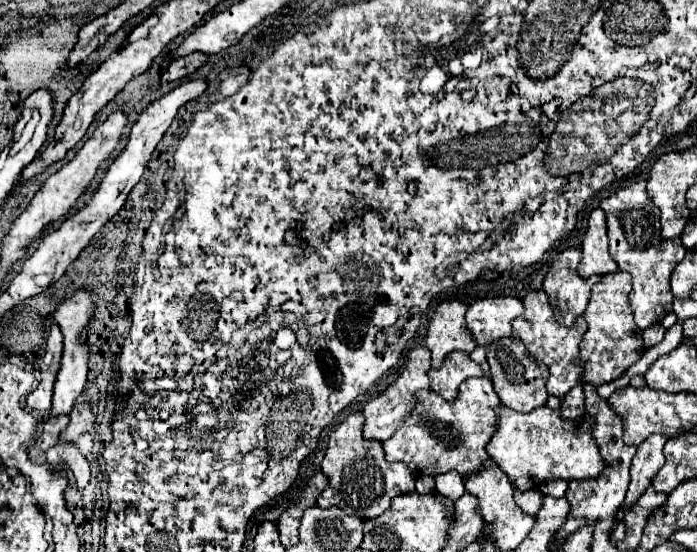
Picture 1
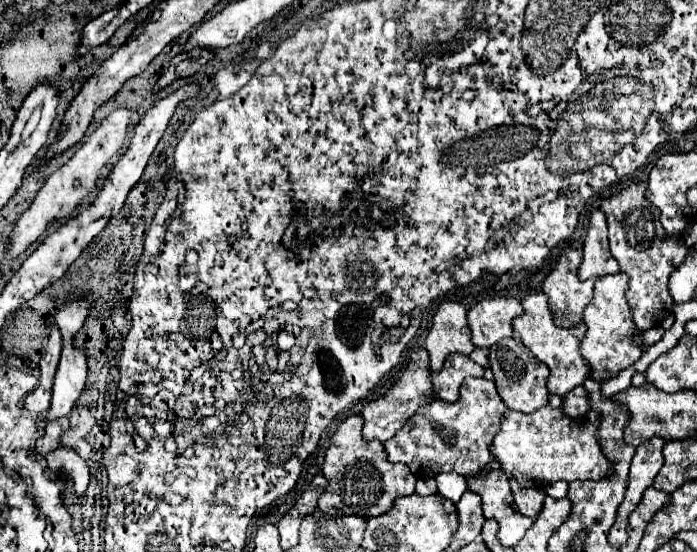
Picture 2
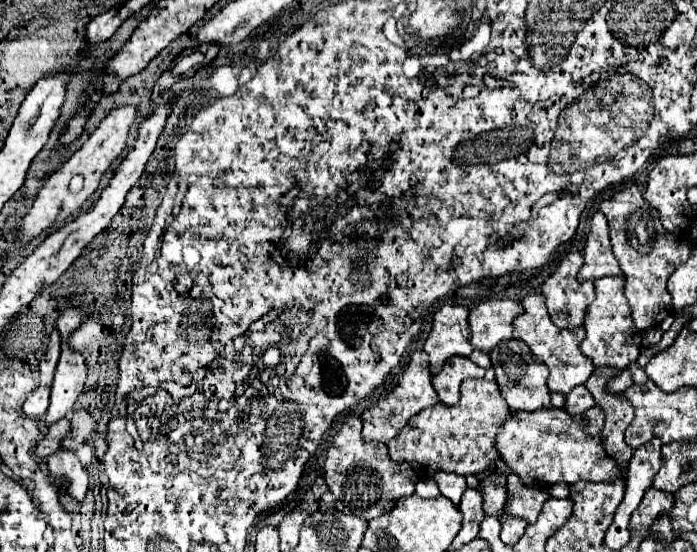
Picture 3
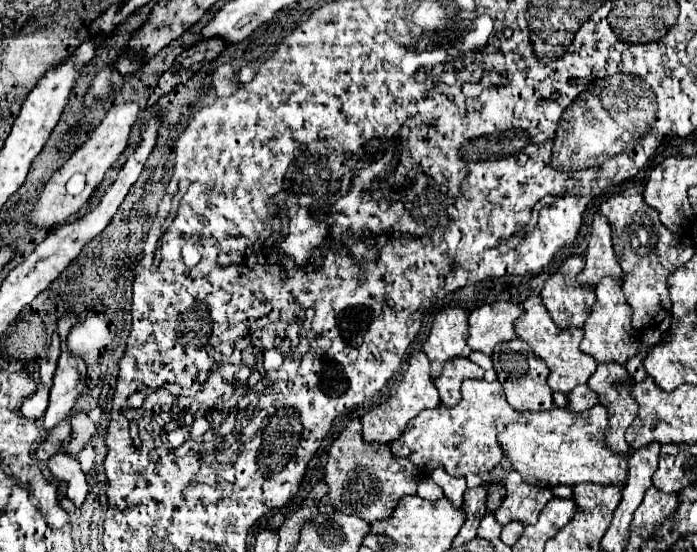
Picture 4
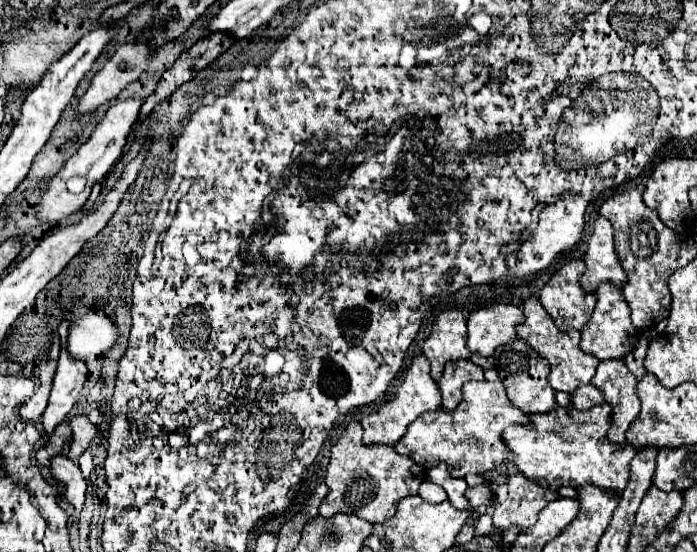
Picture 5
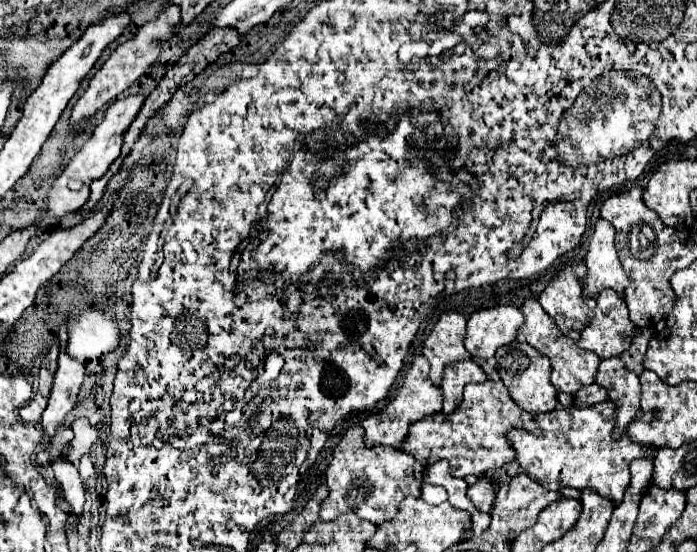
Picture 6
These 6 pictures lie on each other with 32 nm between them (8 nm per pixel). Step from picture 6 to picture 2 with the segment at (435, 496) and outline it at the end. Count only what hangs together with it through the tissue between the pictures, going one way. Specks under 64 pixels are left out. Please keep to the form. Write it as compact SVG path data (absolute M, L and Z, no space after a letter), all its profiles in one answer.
M420 478L416 482L416 494L420 496L430 496L430 494L436 494L436 484L434 484L434 478Z

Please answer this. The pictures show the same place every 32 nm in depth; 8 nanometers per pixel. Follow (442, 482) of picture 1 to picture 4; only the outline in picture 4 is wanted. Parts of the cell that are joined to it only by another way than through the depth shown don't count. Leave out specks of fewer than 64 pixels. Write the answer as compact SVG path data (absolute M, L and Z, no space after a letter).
M436 468L432 472L432 480L442 488L444 496L456 504L456 508L462 508L462 496L464 496L464 490L466 490L466 480L460 476L448 476L448 472L444 468Z

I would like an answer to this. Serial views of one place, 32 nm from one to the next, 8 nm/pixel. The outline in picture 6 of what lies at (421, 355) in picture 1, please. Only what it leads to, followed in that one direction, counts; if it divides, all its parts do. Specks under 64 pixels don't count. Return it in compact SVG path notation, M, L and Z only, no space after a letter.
M416 356L408 374L406 374L406 378L404 378L402 388L396 394L396 398L390 404L386 404L378 414L372 414L366 420L362 420L364 442L368 446L386 444L386 446L398 448L398 444L408 436L410 424L422 420L426 414L436 414L436 412L442 410L442 390L432 384L432 380L428 376L428 370L430 370L428 360L424 360L424 356Z

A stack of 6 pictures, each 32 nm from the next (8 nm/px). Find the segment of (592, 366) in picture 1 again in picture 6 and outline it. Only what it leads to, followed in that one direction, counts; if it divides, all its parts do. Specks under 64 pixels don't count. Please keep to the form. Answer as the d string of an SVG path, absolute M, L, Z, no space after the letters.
M610 288L596 296L596 310L590 324L582 330L580 348L594 352L598 358L612 358L626 352L634 340L634 324L628 318L628 306L622 296Z

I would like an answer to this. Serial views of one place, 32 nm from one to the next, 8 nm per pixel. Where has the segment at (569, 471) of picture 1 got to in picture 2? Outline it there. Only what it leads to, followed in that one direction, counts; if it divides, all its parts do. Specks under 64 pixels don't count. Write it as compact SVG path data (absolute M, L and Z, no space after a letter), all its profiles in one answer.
M550 406L538 408L530 414L506 410L490 452L500 462L502 470L512 474L524 488L542 488L556 480L600 480L610 474L612 464L604 458L596 442L596 428L598 414L592 410L578 418L568 418L560 408Z

